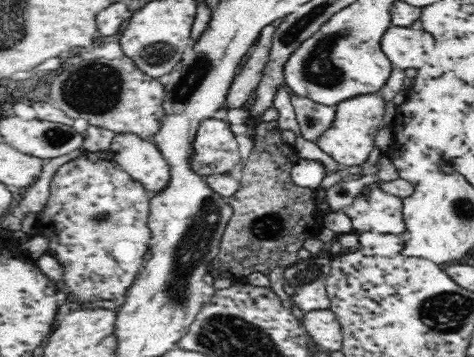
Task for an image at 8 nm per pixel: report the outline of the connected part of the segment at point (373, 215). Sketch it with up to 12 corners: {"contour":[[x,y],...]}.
{"contour":[[364,184],[344,212],[354,231],[405,231],[402,198]]}

